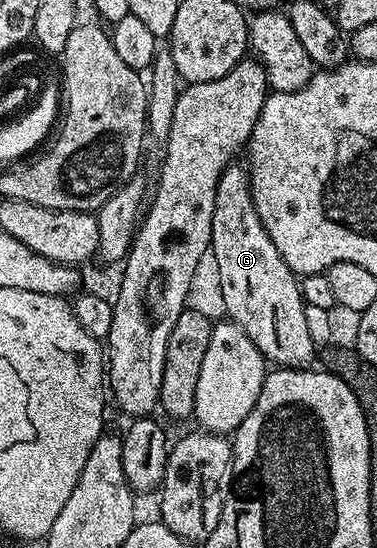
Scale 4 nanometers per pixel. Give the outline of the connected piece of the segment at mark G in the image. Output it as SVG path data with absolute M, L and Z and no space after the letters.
M229 163L223 170L223 174L217 183L215 190L215 214L211 218L211 234L213 235L213 243L211 245L211 260L217 263L217 284L221 287L221 300L225 303L225 312L232 323L237 324L247 334L247 338L251 338L251 342L255 342L255 346L264 354L266 361L273 366L284 366L286 368L299 368L308 365L309 359L314 359L315 346L311 342L311 333L307 330L307 314L305 313L305 300L301 297L301 286L298 277L287 266L287 262L283 262L283 258L279 254L279 250L275 250L275 242L271 242L271 238L267 234L267 230L263 226L263 222L259 218L259 214L255 210L255 202L253 201L253 191L249 185L249 170L244 163Z

